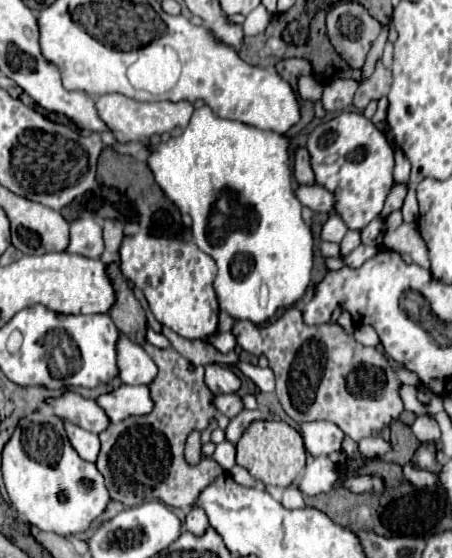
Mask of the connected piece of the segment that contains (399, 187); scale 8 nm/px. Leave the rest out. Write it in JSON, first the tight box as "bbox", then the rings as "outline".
{"bbox":[381,184,407,216],"outline":[[[393,184],[391,186],[391,192],[389,192],[387,200],[385,200],[385,206],[381,210],[381,216],[389,216],[391,212],[401,210],[403,200],[405,200],[405,194],[407,194],[407,184]]]}

